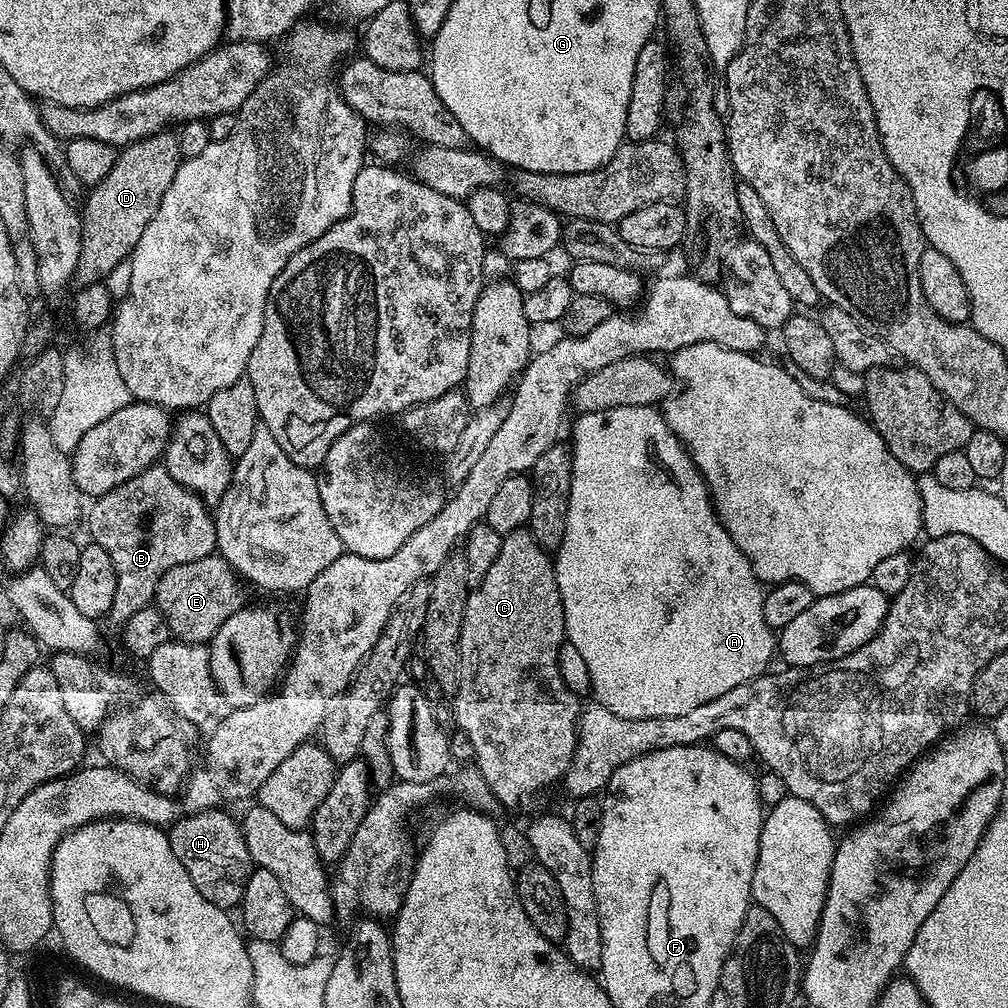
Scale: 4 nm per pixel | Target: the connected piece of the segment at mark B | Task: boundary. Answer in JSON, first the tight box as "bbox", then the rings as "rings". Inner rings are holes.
{"bbox":[86,466,217,621],"rings":[[[153,466],[142,470],[142,474],[138,474],[134,478],[130,478],[126,482],[122,482],[122,486],[118,486],[114,490],[110,490],[104,496],[97,496],[91,501],[90,507],[86,512],[86,524],[88,520],[88,532],[91,539],[98,545],[102,546],[102,550],[112,553],[112,561],[116,567],[116,597],[112,603],[112,612],[120,615],[121,621],[126,621],[132,617],[138,610],[149,607],[156,599],[156,587],[162,578],[162,574],[166,574],[166,570],[170,570],[179,564],[186,562],[194,562],[198,558],[206,558],[213,555],[217,551],[216,547],[216,522],[213,513],[193,493],[187,488],[182,487],[178,482],[174,482],[174,478],[170,478],[170,474],[162,466]]]}

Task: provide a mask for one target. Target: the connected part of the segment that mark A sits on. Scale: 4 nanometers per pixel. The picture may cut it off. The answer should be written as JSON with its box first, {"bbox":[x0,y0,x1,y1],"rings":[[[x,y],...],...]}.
{"bbox":[554,406,778,718],"rings":[[[618,406],[610,410],[585,412],[575,418],[577,420],[572,428],[572,444],[570,443],[570,510],[566,518],[564,543],[562,550],[555,553],[554,567],[558,590],[562,594],[564,635],[567,643],[574,645],[586,661],[592,683],[591,695],[596,696],[595,703],[622,718],[658,718],[686,714],[686,710],[694,710],[694,706],[703,706],[706,702],[714,702],[714,698],[722,698],[726,690],[734,690],[734,686],[742,686],[742,682],[750,682],[756,676],[765,675],[769,671],[768,663],[771,662],[772,655],[775,657],[778,652],[777,633],[766,622],[766,614],[762,614],[765,585],[754,574],[746,554],[738,550],[734,538],[730,538],[730,534],[724,529],[703,473],[696,468],[680,439],[670,430],[663,411],[646,406]]]}

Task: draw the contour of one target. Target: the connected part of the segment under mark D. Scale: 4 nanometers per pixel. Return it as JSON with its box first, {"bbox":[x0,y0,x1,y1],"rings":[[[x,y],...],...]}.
{"bbox":[74,130,181,285],"rings":[[[172,130],[142,138],[117,151],[110,174],[89,191],[92,193],[82,207],[82,250],[74,277],[77,285],[101,283],[118,262],[131,257],[134,246],[138,246],[138,238],[142,238],[142,230],[146,230],[154,214],[158,214],[158,206],[162,206],[170,182],[174,182],[181,159],[180,138]]]}

